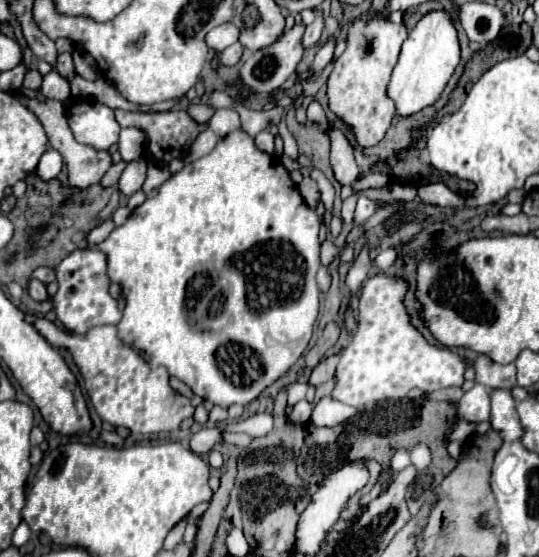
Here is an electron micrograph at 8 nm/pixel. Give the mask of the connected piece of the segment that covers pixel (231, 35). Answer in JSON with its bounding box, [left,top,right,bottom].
[206,22,240,52]

